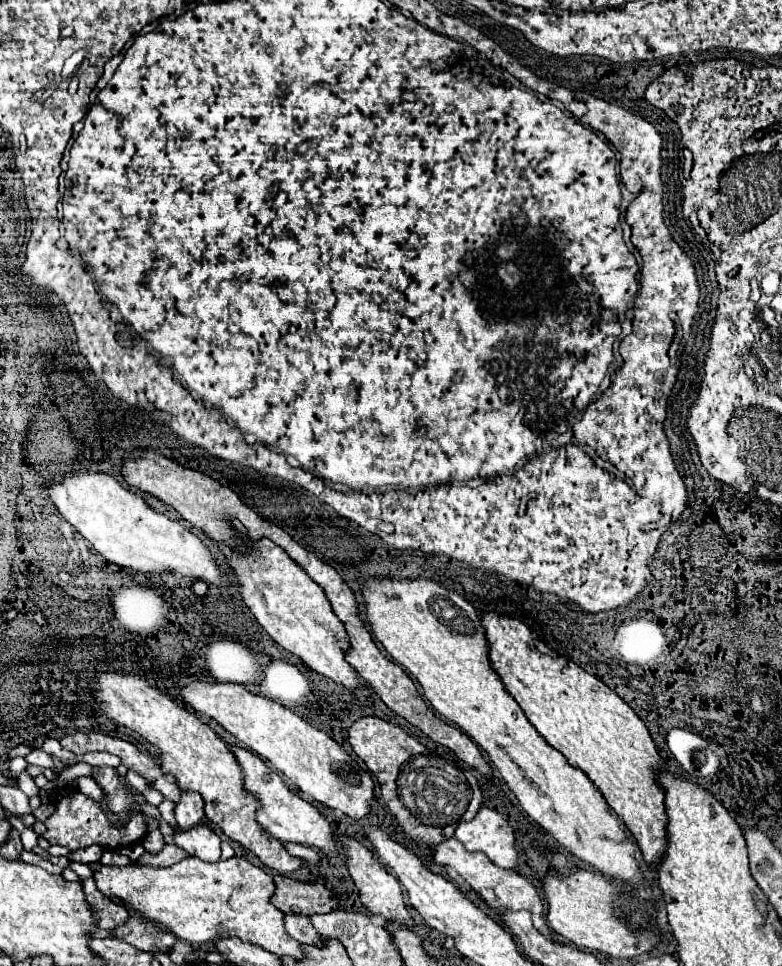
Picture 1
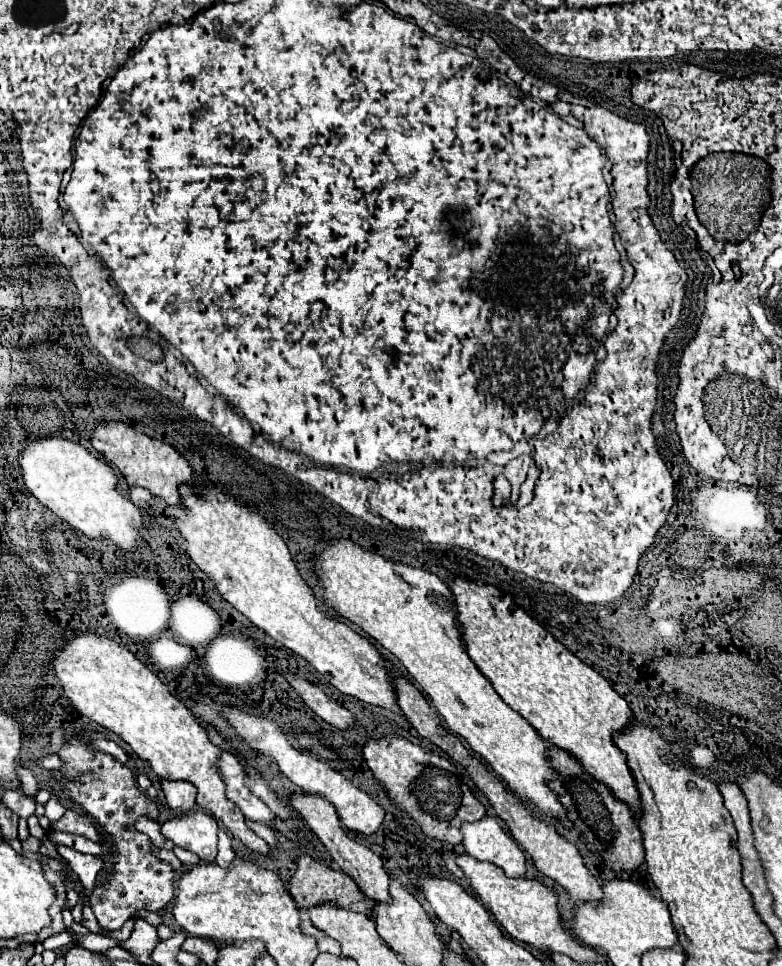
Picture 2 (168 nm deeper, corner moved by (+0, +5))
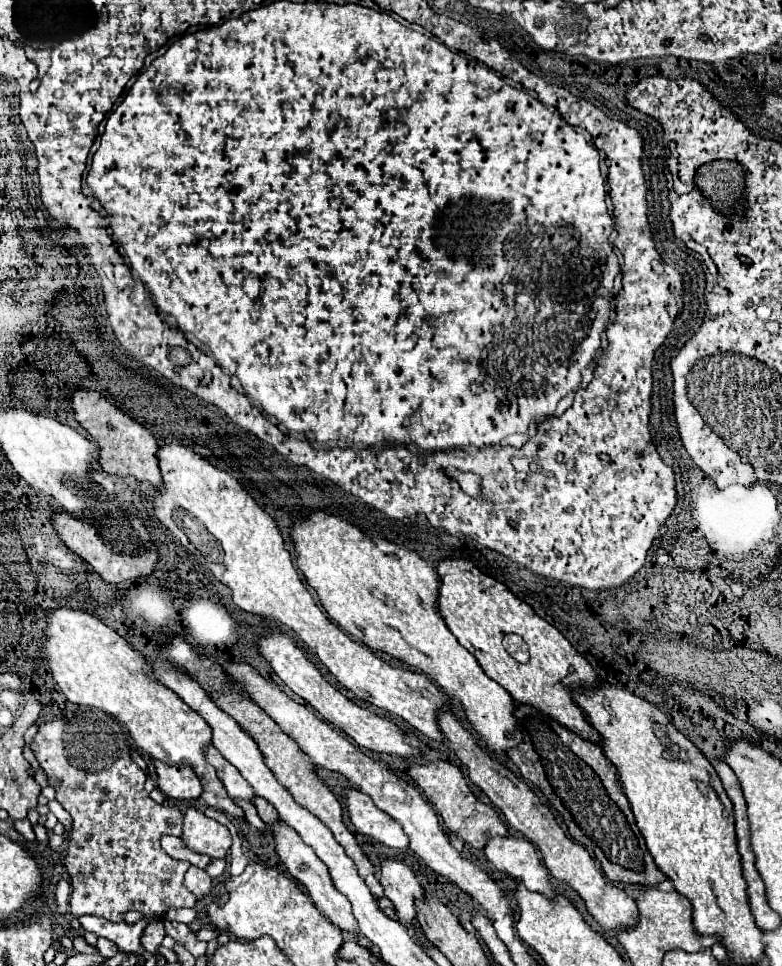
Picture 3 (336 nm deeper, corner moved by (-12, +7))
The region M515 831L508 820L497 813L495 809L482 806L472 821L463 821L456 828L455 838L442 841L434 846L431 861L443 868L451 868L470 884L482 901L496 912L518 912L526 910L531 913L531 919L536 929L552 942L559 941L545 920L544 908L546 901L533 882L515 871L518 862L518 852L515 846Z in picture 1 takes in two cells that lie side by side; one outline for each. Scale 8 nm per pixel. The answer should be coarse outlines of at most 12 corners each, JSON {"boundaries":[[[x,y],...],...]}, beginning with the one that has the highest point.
{"boundaries":[[[482,806],[458,824],[467,851],[485,853],[500,869],[517,867],[515,831]],[[456,838],[431,861],[451,868],[496,912],[526,910],[536,929],[559,941],[533,882],[500,869]]]}

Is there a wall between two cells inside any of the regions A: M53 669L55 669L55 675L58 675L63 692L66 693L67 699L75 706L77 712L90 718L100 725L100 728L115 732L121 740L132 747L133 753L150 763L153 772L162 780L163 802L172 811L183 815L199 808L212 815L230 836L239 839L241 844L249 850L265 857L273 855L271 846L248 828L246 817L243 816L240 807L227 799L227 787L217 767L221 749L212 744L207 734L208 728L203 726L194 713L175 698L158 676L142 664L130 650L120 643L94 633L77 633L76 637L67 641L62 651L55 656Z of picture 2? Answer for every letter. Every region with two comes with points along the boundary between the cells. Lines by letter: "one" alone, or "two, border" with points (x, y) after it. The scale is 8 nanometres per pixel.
A: two, border (162, 780), (182, 779), (189, 781), (196, 788), (197, 807)

